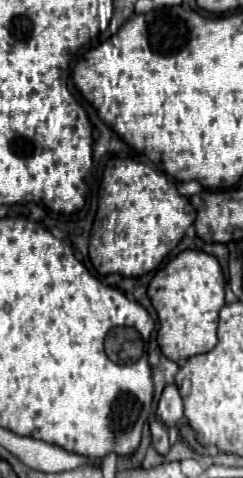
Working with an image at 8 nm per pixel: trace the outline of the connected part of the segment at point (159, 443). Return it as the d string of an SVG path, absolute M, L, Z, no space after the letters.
M152 422L150 424L150 432L152 432L152 446L158 454L166 456L168 450L170 450L170 444L168 444L168 430L162 422Z

